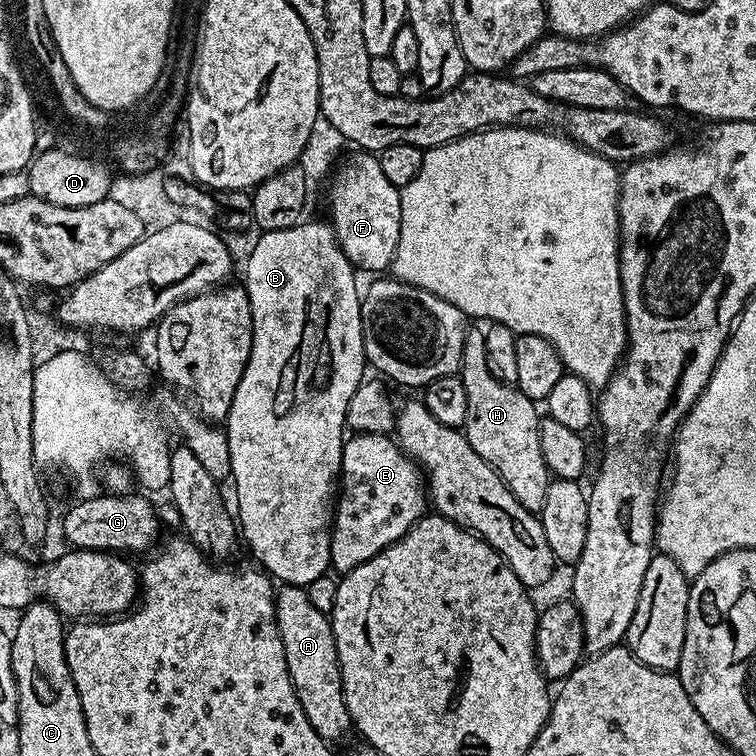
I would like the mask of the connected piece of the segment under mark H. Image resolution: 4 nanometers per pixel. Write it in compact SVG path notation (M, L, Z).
M469 327L468 336L464 340L464 353L460 363L459 378L462 386L466 386L466 418L462 425L464 437L470 442L477 454L506 482L506 486L526 506L526 510L537 514L542 510L546 502L546 490L550 483L550 473L546 466L546 458L542 454L542 442L540 441L540 422L542 412L538 409L537 401L526 398L519 388L511 384L503 384L486 366L486 350L484 349L484 332Z

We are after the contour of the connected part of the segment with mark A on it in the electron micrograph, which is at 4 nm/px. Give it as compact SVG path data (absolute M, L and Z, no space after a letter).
M285 584L275 593L276 625L282 638L284 657L298 702L316 733L326 742L340 740L353 727L352 716L344 705L344 691L340 681L340 663L336 657L336 643L331 619L310 602L307 591L295 584Z

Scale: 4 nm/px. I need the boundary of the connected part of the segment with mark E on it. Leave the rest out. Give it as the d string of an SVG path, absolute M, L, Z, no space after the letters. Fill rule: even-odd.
M378 432L349 435L344 441L338 499L332 517L331 567L343 574L362 566L362 562L404 537L425 512L426 484L417 461L391 435Z

